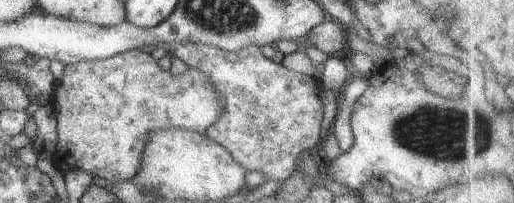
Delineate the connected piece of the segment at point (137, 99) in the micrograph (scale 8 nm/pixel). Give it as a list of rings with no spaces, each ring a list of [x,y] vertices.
[[[135,48],[111,58],[83,61],[65,65],[65,73],[56,80],[57,87],[51,102],[58,123],[58,142],[53,159],[63,171],[81,169],[109,183],[132,180],[141,168],[141,156],[151,132],[181,128],[203,133],[221,112],[221,96],[211,84],[211,76],[188,68],[180,75],[163,70],[149,49]]]

